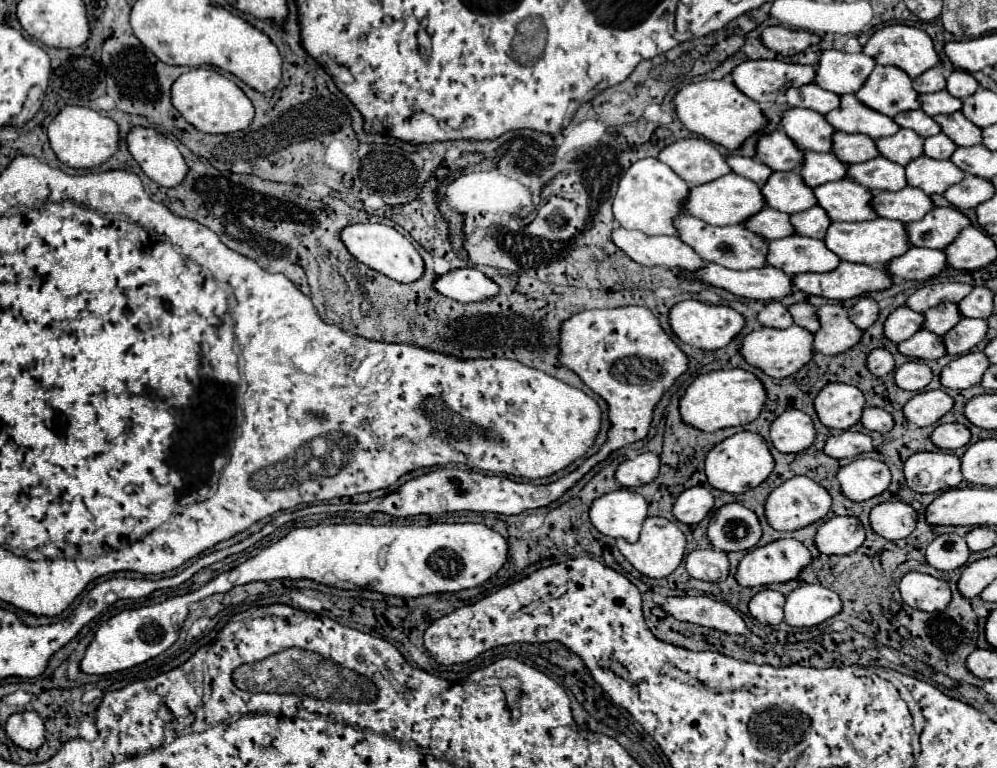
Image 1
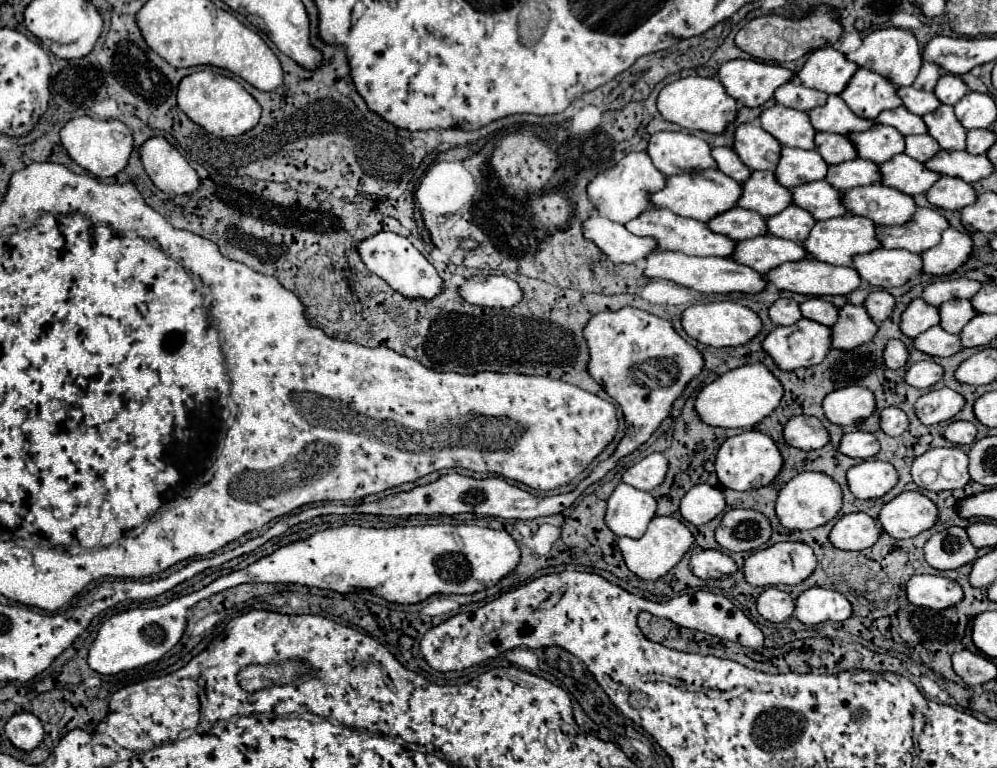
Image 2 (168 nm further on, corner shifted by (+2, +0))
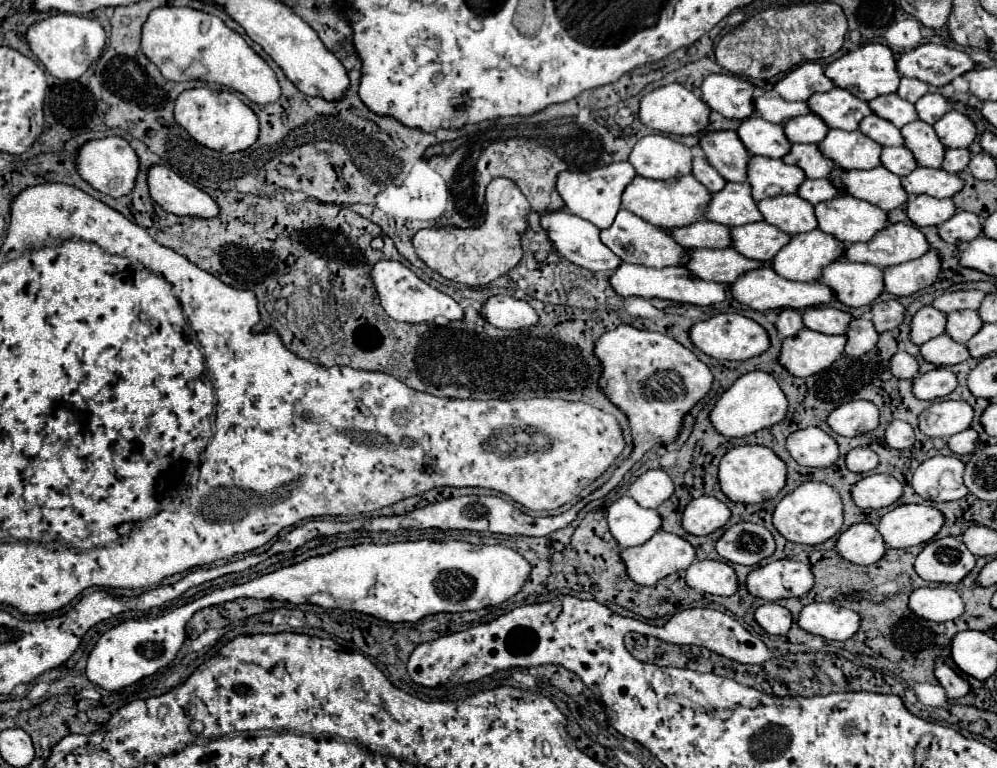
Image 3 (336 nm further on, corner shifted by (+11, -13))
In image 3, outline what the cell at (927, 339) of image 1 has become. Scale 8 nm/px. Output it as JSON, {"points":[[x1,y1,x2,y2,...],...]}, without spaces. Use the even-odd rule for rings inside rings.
{"points":[[939,335,927,343,921,345,921,355,925,361,937,365,937,367,947,367,947,365,957,365,967,359,971,359,969,349,965,343,953,341,949,335]]}

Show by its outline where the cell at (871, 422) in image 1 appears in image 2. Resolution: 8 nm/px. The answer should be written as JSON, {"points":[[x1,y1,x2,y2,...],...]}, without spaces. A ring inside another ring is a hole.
{"points":[[886,408,880,412,880,428,888,436,900,436,908,428,908,418,898,408]]}

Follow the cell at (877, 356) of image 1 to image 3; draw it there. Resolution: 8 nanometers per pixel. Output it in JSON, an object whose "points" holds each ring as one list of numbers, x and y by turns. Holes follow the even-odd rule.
{"points":[[895,353,891,359,891,371,897,379,915,379,919,375,919,365,909,353]]}

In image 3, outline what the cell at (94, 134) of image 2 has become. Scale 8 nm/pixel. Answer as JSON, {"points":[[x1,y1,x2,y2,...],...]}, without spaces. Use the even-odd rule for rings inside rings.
{"points":[[103,137,89,141,81,147,77,155,77,171,97,191,107,193,111,197,123,197,129,195,129,191,133,191,135,187,135,179,139,173,139,159,123,137]]}

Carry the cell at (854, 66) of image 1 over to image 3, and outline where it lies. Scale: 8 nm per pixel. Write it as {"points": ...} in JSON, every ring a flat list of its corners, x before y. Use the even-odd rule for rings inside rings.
{"points":[[801,63,773,85,785,101,807,101,813,93,825,93,833,87,819,63]]}

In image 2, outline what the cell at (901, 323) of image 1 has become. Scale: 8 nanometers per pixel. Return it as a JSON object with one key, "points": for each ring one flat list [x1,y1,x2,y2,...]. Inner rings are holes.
{"points":[[916,298,910,302,910,306,902,312,900,316,900,326,902,326,902,332,908,336,908,338,916,338,918,334,922,334,924,330,936,326,940,322,940,316,938,316,938,308,926,304,922,298]]}

